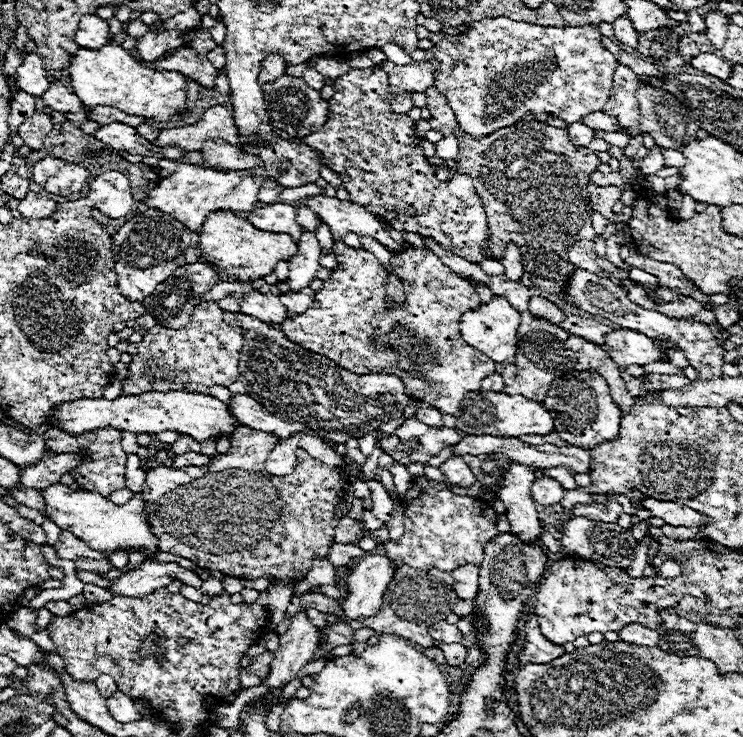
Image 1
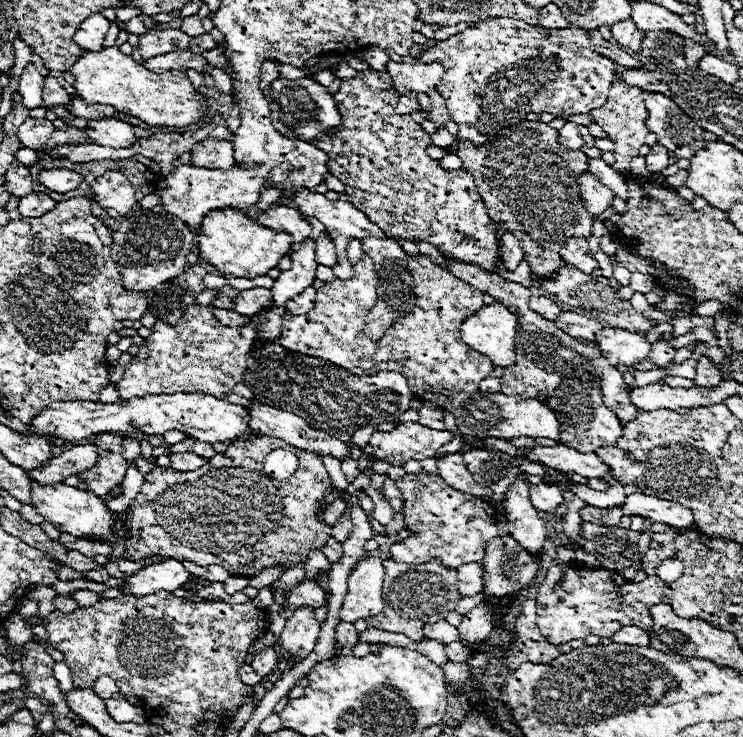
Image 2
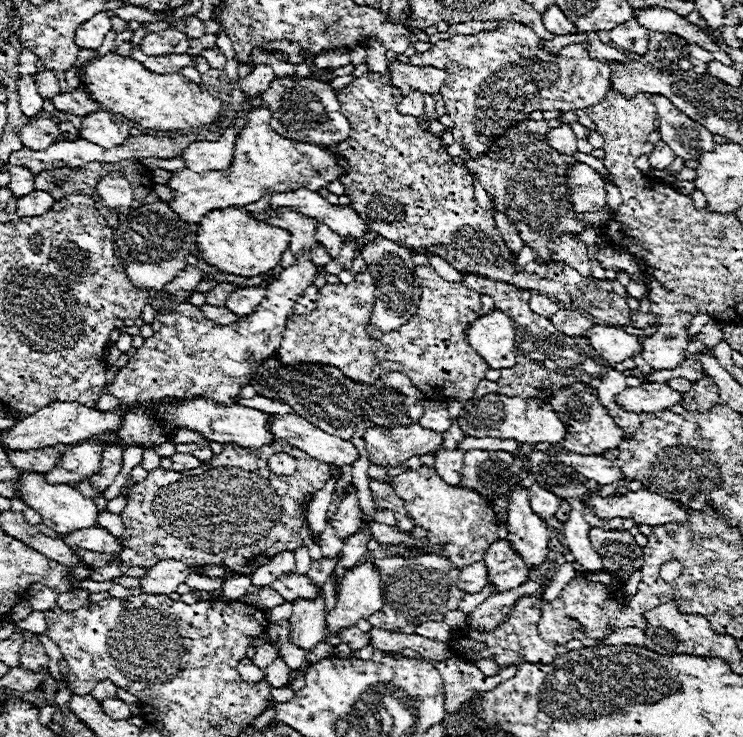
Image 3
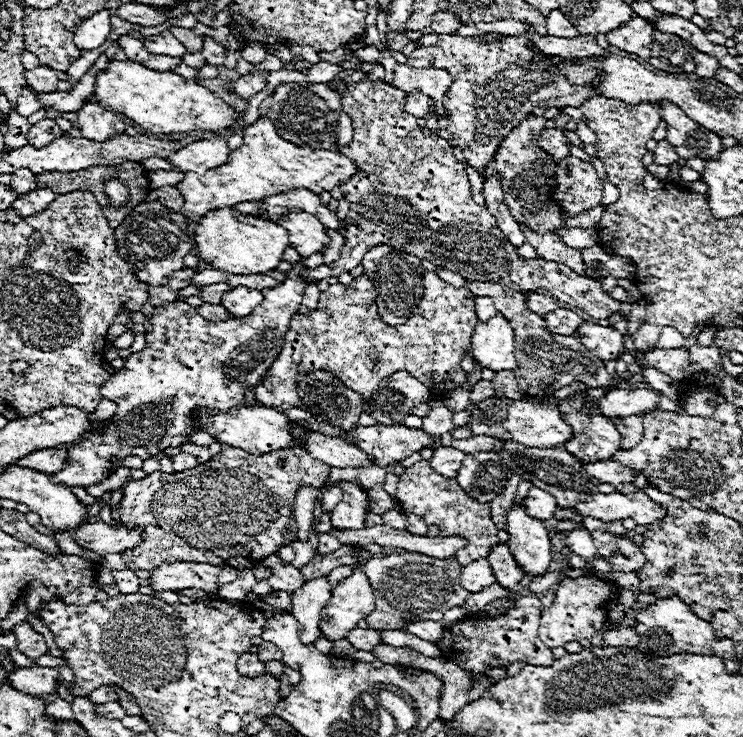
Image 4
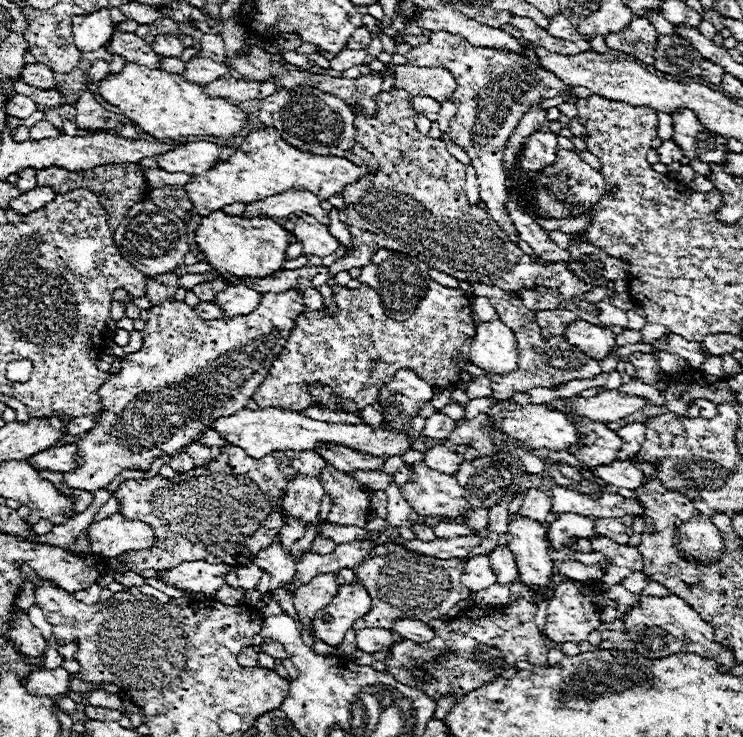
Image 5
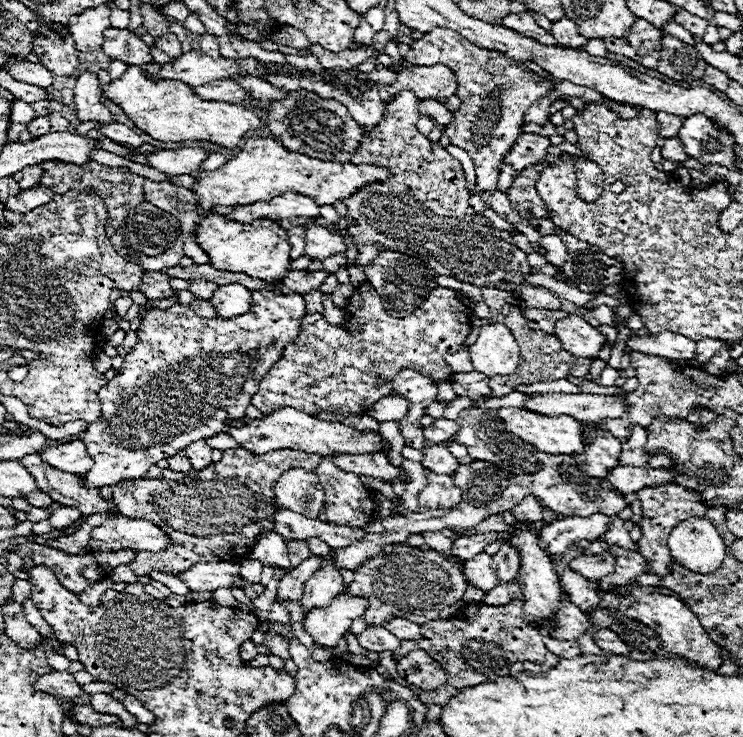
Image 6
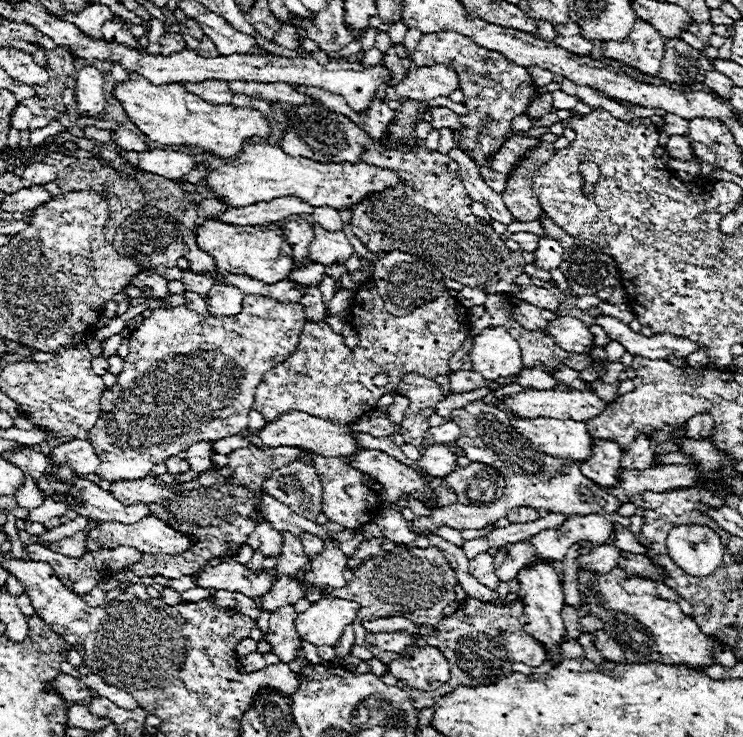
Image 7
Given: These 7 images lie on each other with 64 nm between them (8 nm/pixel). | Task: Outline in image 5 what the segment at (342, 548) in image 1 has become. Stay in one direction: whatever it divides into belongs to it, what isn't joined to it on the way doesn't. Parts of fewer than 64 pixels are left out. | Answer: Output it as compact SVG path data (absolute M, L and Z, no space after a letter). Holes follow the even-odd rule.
M316 536L316 538L312 540L312 552L316 552L316 554L328 554L328 552L332 552L334 548L336 548L334 542L324 540L324 538L320 538L320 536Z

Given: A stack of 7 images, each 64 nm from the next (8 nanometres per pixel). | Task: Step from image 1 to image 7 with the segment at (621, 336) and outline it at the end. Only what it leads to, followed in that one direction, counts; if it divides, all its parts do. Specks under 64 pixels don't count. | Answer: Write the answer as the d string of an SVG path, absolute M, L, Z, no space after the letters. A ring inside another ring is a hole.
M560 316L548 322L544 334L548 334L566 352L586 354L592 348L592 334L588 332L588 326L570 316Z

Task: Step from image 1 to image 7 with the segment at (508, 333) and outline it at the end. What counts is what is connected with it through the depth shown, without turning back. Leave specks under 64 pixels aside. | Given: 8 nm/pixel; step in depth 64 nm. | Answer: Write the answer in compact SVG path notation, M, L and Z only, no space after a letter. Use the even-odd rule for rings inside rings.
M502 326L484 328L474 336L470 360L472 370L480 372L490 382L496 378L518 376L524 368L518 342Z

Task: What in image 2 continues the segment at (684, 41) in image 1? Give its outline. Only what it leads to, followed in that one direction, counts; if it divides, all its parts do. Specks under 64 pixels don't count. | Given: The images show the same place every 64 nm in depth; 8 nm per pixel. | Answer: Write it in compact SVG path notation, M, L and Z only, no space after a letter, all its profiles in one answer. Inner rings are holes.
M686 40L686 42L684 42L684 58L686 58L688 68L698 70L698 60L704 58L704 54L706 54L706 50L704 50L700 44L696 44L696 42L692 42L692 40Z

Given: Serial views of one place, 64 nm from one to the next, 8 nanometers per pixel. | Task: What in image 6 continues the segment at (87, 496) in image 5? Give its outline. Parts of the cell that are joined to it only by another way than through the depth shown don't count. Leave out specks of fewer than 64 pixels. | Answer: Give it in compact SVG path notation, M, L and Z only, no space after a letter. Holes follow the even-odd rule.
M58 508L55 510L48 519L48 522L53 528L63 529L70 525L69 523L75 522L81 517L80 511L76 508Z

